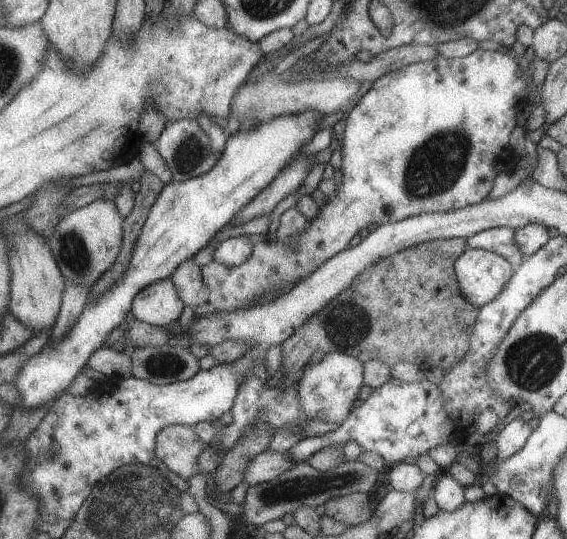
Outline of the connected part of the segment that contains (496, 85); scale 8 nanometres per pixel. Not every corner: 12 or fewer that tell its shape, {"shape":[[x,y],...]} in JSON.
{"shape":[[476,48],[376,79],[296,241],[200,267],[230,312],[358,229],[488,197],[528,103]]}

